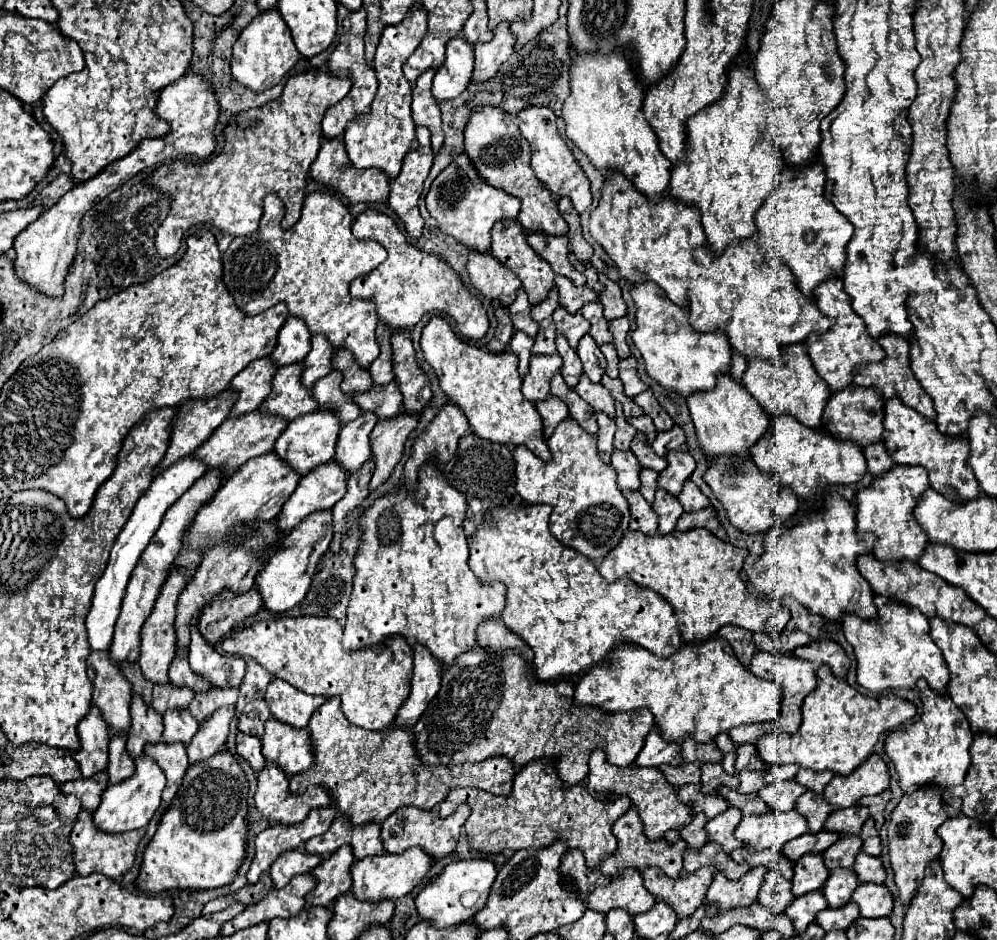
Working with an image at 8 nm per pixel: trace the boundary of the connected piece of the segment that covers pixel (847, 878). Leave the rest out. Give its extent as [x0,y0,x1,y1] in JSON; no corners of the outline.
[823,870,859,908]

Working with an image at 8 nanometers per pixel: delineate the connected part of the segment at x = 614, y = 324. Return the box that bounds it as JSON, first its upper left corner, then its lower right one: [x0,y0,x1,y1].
[609,318,631,358]

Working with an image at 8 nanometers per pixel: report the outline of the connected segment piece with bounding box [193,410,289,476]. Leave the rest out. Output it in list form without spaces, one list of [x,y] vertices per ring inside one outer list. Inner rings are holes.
[[[253,410],[253,414],[243,414],[243,416],[235,416],[235,418],[227,418],[209,440],[205,440],[197,452],[193,454],[195,458],[203,460],[207,464],[207,468],[213,466],[221,466],[225,476],[233,474],[235,470],[241,468],[241,464],[245,464],[247,460],[267,454],[273,450],[273,442],[281,436],[281,430],[285,430],[289,422],[281,422],[281,418],[265,418],[265,414],[257,414],[257,410]]]

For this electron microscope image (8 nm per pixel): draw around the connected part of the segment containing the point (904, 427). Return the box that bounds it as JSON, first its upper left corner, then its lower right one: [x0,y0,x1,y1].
[885,398,979,500]

